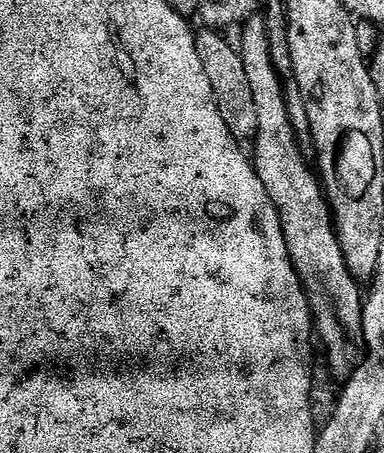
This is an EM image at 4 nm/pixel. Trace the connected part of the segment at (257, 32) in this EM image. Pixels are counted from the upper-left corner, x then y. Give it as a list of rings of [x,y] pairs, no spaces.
[[[255,17],[244,24],[242,28],[244,36],[241,37],[240,43],[238,39],[238,50],[246,65],[246,77],[250,77],[250,89],[254,93],[254,105],[258,105],[258,133],[254,140],[254,146],[256,146],[254,166],[260,173],[264,192],[272,199],[272,204],[280,215],[280,224],[284,226],[284,240],[288,246],[288,256],[292,258],[292,265],[300,275],[300,281],[304,284],[304,290],[307,291],[312,305],[315,334],[324,342],[324,347],[328,350],[328,363],[332,366],[333,373],[340,378],[340,381],[347,381],[358,366],[358,347],[357,344],[356,347],[352,344],[348,331],[359,332],[364,326],[364,299],[362,291],[360,295],[361,284],[352,276],[346,265],[344,249],[340,244],[332,209],[324,194],[321,180],[313,164],[311,162],[308,164],[304,160],[303,153],[300,152],[302,143],[296,137],[296,130],[290,121],[290,113],[284,96],[285,80],[276,70],[270,53],[268,28],[265,20],[260,19],[260,17]]]

